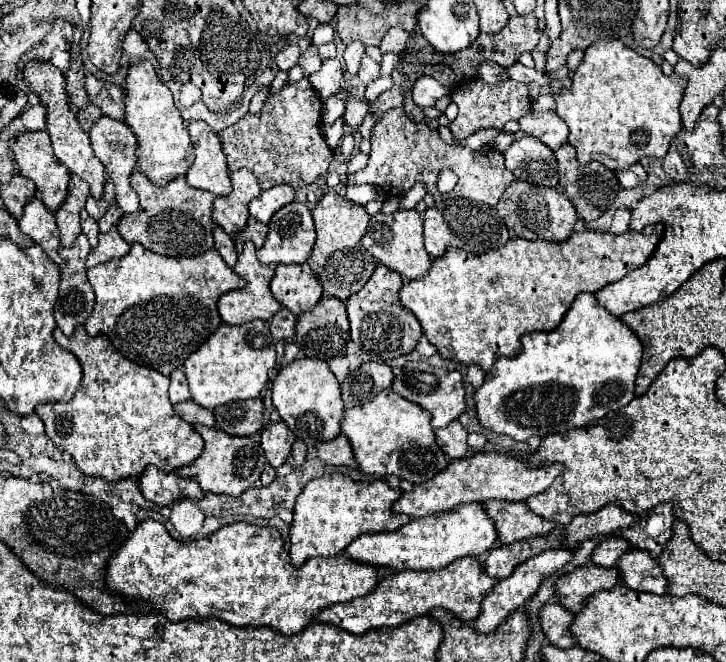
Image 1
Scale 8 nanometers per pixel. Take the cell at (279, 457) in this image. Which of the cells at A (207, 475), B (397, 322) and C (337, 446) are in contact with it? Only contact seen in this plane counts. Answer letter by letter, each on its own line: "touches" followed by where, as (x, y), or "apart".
A: touches (262, 449)
B: apart
C: apart

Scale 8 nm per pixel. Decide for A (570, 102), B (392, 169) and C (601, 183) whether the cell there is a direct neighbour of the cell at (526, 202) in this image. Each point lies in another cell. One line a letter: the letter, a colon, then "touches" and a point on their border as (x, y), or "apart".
A: apart
B: touches (504, 191)
C: touches (570, 200)

